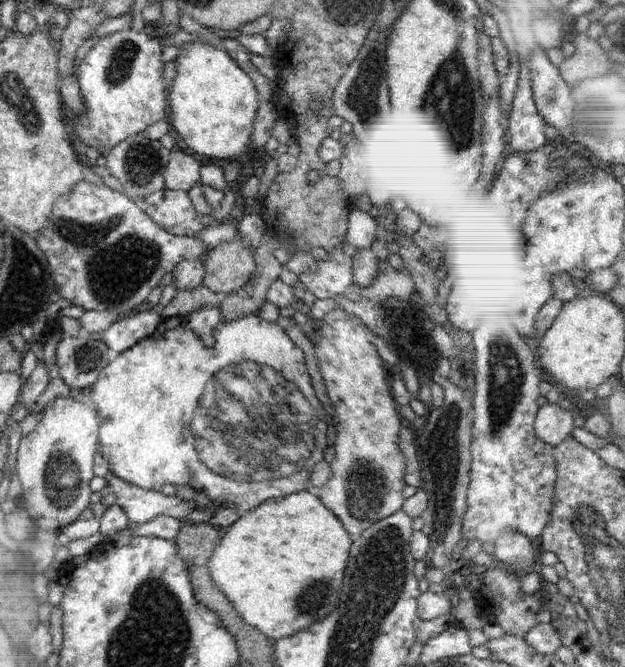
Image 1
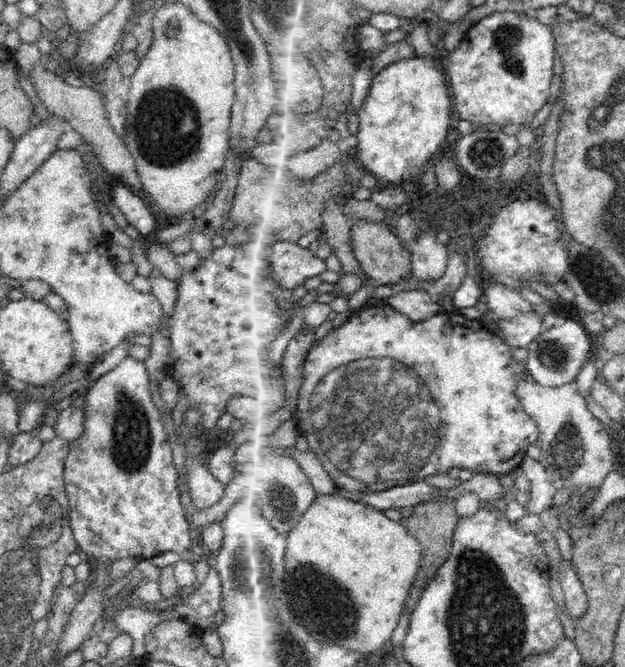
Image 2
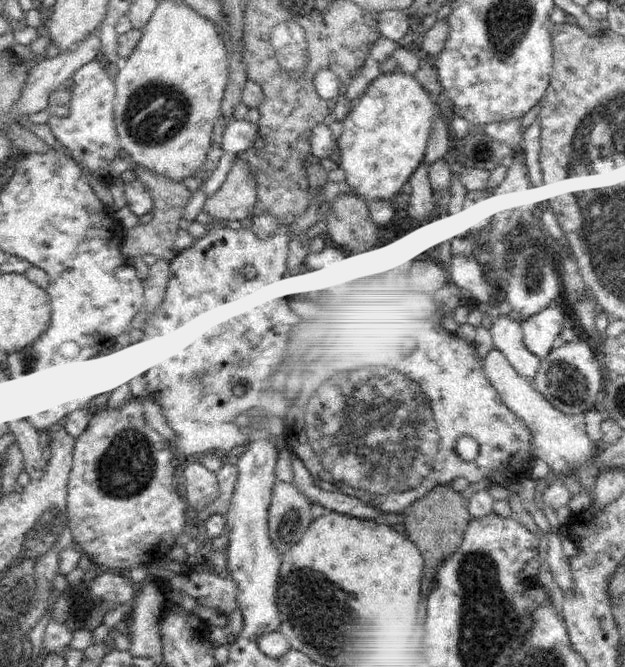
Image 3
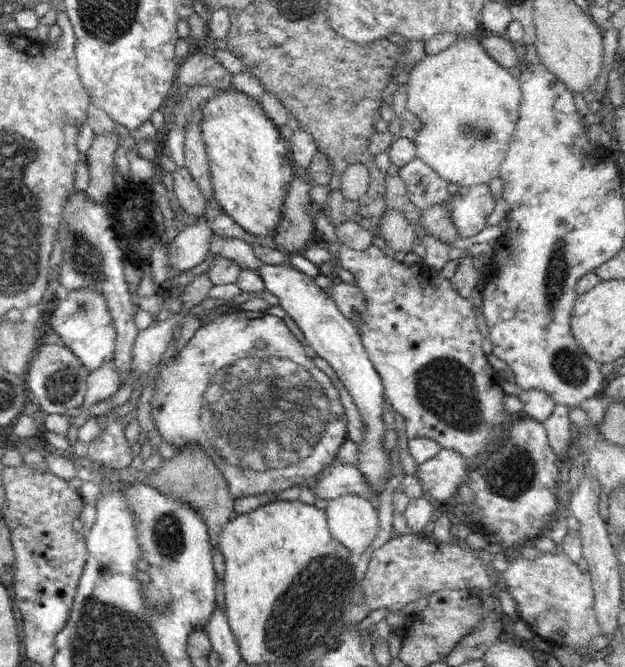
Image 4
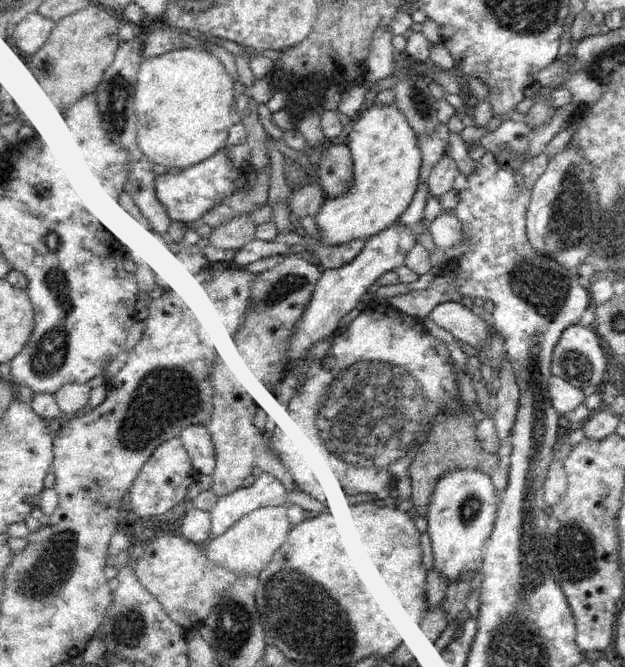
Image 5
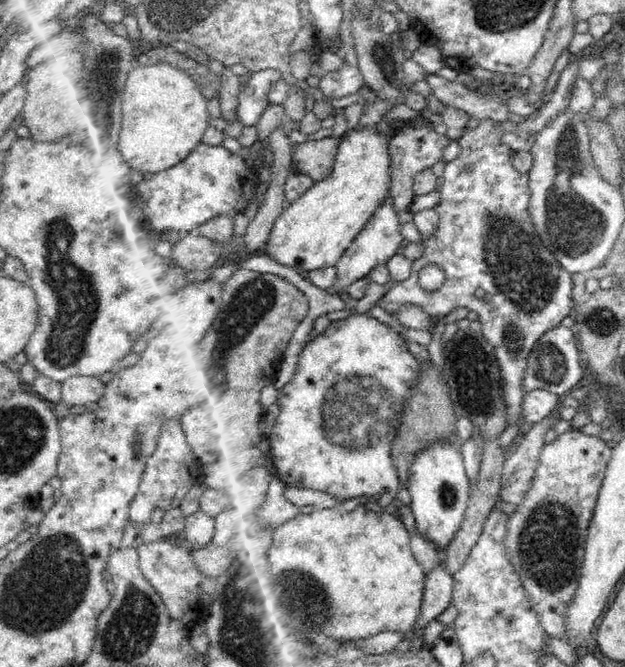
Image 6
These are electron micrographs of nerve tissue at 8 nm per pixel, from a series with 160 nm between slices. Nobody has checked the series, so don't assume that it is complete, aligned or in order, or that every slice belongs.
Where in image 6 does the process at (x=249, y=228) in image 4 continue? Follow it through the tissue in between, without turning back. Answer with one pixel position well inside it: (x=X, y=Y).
(x=313, y=233)

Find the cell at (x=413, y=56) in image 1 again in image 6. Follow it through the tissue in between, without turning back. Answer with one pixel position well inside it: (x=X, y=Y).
(x=165, y=112)

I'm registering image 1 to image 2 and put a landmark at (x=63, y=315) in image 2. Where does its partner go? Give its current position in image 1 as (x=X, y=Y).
(x=558, y=307)

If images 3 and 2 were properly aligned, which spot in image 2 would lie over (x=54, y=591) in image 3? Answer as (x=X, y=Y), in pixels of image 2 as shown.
(x=50, y=588)

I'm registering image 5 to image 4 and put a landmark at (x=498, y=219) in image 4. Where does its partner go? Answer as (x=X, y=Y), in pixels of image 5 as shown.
(x=139, y=209)

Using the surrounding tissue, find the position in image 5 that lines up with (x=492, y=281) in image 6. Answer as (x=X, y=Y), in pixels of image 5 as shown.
(x=506, y=280)

